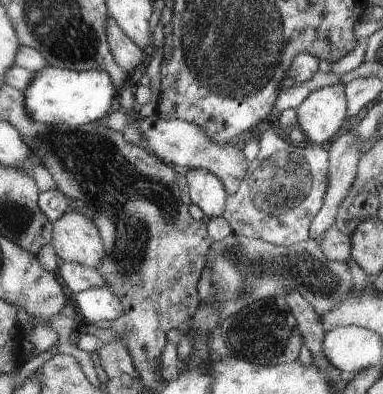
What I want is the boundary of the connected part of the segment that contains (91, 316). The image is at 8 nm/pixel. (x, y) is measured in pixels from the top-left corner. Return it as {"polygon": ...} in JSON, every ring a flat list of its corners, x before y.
{"polygon":[[108,286,86,289,73,294,72,302,79,317,85,324,114,322,125,312,121,300]]}

